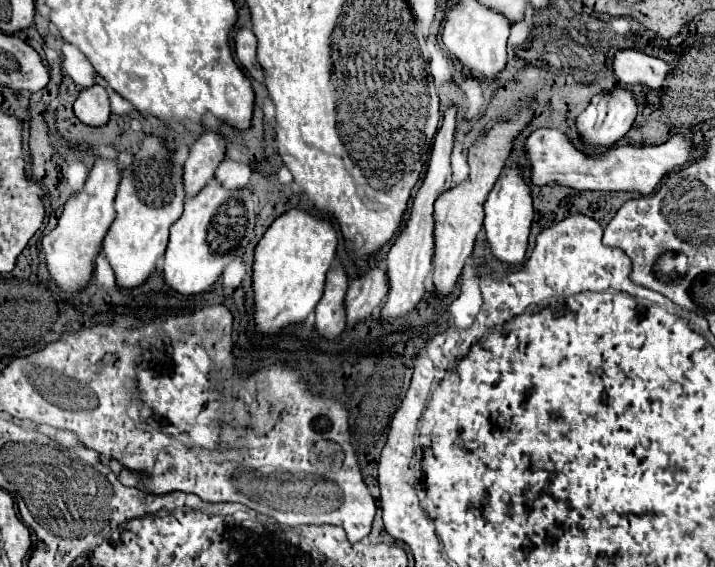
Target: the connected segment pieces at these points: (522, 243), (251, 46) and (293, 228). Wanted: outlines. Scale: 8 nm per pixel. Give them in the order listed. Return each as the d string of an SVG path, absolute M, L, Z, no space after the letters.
M507 164L505 170L501 172L499 180L495 182L493 190L489 192L489 198L485 202L485 230L487 230L487 240L491 246L491 252L497 260L519 266L525 260L525 250L527 250L527 240L529 240L529 230L533 222L533 196L531 188L523 178L521 166L519 164Z
M237 28L233 32L233 42L235 42L235 56L241 62L241 66L257 82L263 82L263 70L259 68L259 62L255 60L255 48L257 48L255 34L249 28Z
M293 208L281 214L263 234L255 248L253 290L255 290L255 326L261 334L303 322L317 306L325 288L325 274L335 258L337 230L325 218L315 218L305 210Z

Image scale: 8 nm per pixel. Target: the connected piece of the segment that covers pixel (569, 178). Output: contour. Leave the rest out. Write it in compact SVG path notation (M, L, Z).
M541 128L535 130L527 138L527 154L531 160L531 182L533 184L559 184L569 186L573 190L625 190L625 192L639 192L651 194L661 178L681 164L687 162L691 152L691 144L683 134L677 134L669 142L661 146L613 146L599 154L585 154L577 150L567 134L555 128Z

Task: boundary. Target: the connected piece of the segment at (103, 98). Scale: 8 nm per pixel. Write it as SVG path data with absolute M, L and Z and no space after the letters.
M93 84L79 92L75 100L75 116L89 126L103 126L109 120L109 96L103 86Z

